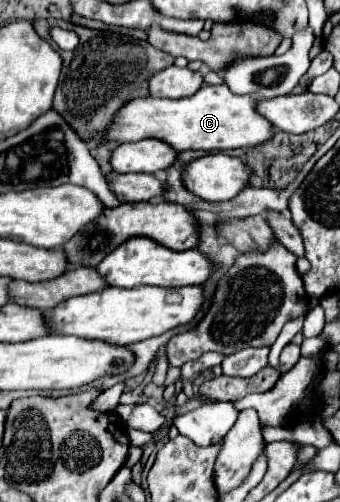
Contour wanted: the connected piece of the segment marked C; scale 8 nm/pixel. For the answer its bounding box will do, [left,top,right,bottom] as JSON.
[106,85,272,151]

